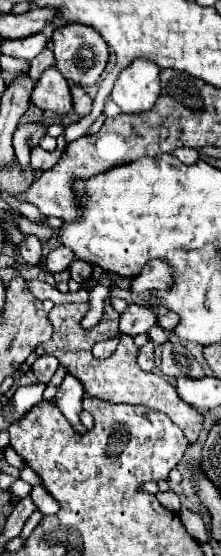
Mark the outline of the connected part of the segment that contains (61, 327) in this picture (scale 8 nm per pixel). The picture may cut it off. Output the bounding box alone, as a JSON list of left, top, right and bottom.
[35,301,203,445]

